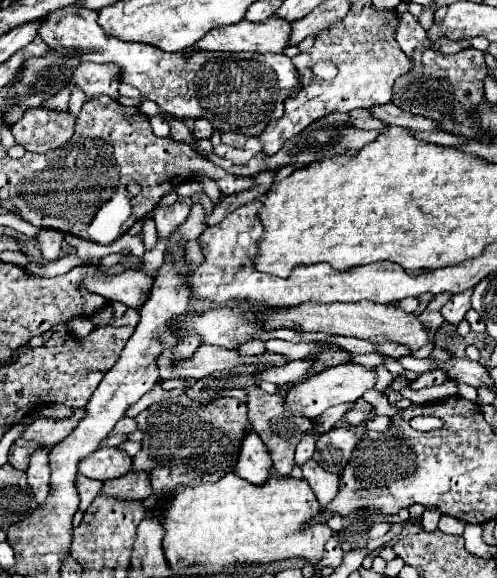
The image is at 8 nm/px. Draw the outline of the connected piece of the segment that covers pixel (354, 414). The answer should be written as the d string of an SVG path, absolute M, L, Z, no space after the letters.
M359 398L359 400L355 400L355 402L351 404L351 410L345 412L343 420L353 428L353 426L365 424L365 420L367 420L369 416L373 416L373 404L369 404L369 402L365 402L363 398Z

